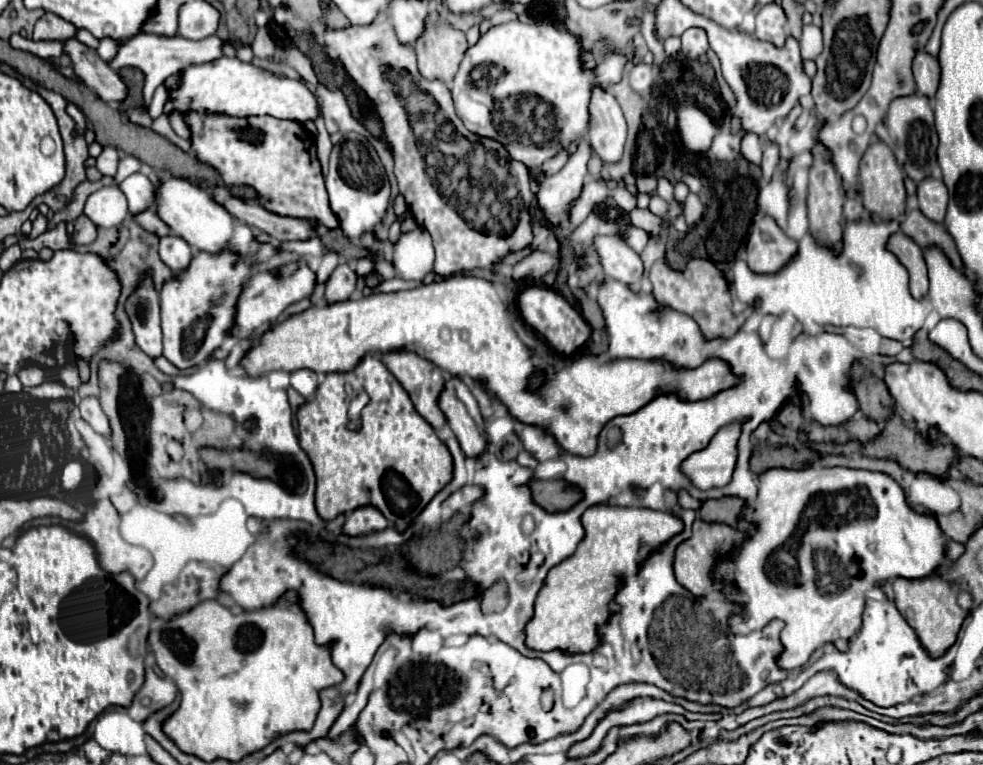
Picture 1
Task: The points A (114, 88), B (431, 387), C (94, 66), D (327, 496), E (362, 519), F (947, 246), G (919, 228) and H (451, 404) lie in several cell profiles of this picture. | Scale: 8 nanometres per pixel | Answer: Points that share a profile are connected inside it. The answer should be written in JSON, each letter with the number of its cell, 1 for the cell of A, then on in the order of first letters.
{"A":1,"B":2,"C":1,"D":3,"E":4,"F":5,"G":5,"H":6}

